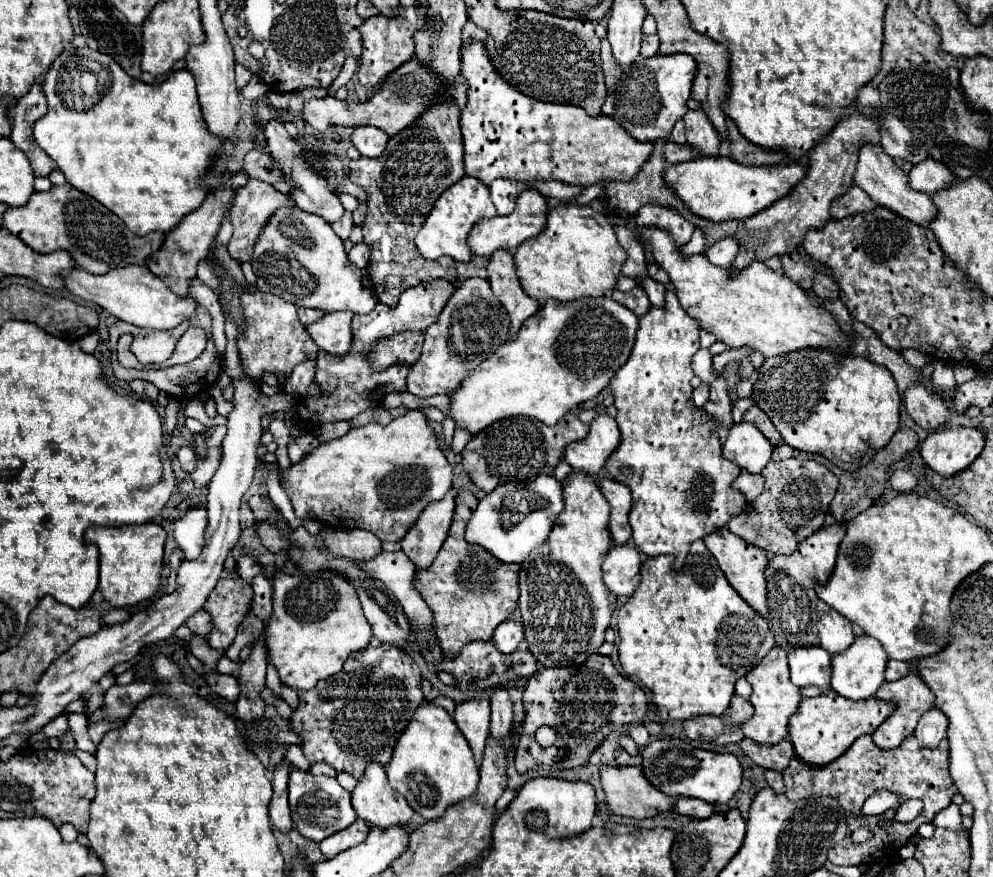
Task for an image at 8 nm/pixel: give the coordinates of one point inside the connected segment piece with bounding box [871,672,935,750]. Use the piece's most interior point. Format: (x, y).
(911, 697)

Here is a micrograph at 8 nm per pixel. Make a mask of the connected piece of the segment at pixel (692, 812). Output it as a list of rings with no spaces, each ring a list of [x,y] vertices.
[[[677,798],[675,812],[683,814],[683,816],[703,820],[703,818],[709,818],[715,812],[715,806],[707,804],[707,802],[701,802],[701,800],[693,800],[693,798]]]

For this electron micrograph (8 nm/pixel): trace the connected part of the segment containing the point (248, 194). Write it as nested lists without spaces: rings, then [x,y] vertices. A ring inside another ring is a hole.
[[[249,180],[243,188],[237,188],[235,192],[235,200],[233,200],[233,206],[229,210],[229,218],[231,218],[231,224],[233,224],[233,236],[227,244],[227,250],[231,254],[231,258],[235,258],[239,264],[243,262],[249,262],[251,256],[253,256],[253,244],[257,240],[257,232],[261,232],[261,226],[267,224],[269,216],[273,216],[273,212],[281,206],[291,206],[293,200],[287,196],[287,194],[281,194],[277,192],[273,186],[261,182],[261,180]]]

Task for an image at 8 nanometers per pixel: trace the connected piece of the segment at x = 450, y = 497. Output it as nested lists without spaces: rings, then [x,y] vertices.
[[[451,488],[447,496],[429,504],[401,540],[403,552],[413,560],[413,564],[417,564],[419,570],[429,568],[447,538],[455,510],[455,496],[457,490]]]

